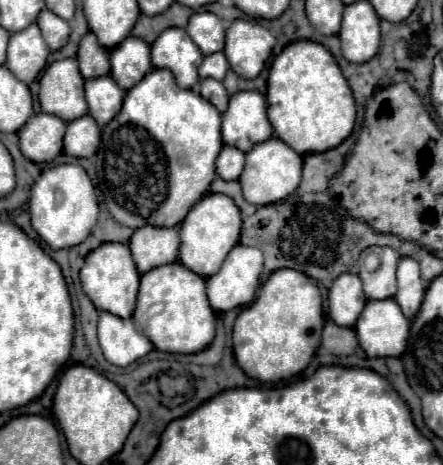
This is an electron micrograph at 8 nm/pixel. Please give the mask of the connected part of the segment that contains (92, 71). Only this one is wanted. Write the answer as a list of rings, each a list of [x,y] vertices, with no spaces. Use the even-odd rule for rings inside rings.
[[[86,33],[82,37],[76,59],[78,59],[80,73],[82,73],[84,79],[108,75],[108,71],[110,71],[108,49],[100,47],[100,43],[96,41],[96,35],[92,35],[92,33]]]

